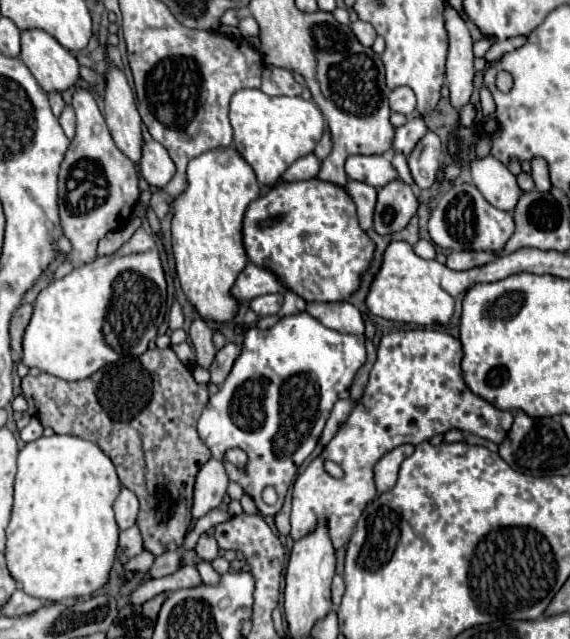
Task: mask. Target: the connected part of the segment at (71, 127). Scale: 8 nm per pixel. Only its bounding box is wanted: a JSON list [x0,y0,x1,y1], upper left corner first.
[59,106,75,138]

